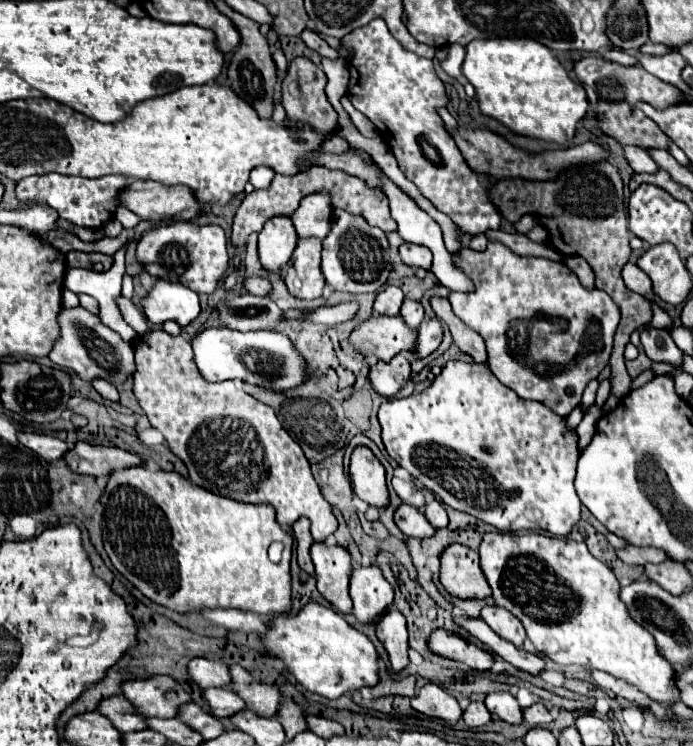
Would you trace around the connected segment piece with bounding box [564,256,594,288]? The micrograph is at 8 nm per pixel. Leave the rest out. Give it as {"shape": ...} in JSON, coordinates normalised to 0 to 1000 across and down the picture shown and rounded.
{"shape":[[[820,343],[814,346],[814,354],[837,373],[837,378],[846,383],[846,386],[857,386],[857,365],[854,359],[848,357],[848,351],[837,343]]]}

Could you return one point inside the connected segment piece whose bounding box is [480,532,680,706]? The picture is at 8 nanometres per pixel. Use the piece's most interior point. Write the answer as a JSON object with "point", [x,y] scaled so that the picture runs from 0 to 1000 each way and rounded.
{"point":[821,807]}

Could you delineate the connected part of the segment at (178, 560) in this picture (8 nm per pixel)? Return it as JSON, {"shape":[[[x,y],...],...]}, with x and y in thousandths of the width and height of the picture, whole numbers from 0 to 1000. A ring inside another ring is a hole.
{"shape":[[[193,625],[182,630],[167,630],[153,651],[153,660],[147,665],[147,678],[150,678],[150,697],[147,697],[147,724],[150,724],[150,737],[156,748],[162,751],[165,761],[188,777],[211,802],[216,802],[225,810],[234,810],[251,820],[271,823],[271,820],[289,820],[294,815],[341,815],[349,820],[369,820],[369,823],[410,823],[418,820],[421,815],[421,788],[418,788],[418,740],[421,740],[421,718],[407,710],[407,705],[398,700],[395,681],[390,676],[349,676],[338,673],[332,668],[312,665],[306,660],[291,657],[289,651],[280,651],[274,643],[263,641],[254,633],[219,633],[208,625]],[[392,727],[407,727],[410,729],[410,748],[404,756],[392,756],[387,748],[387,735]]]}

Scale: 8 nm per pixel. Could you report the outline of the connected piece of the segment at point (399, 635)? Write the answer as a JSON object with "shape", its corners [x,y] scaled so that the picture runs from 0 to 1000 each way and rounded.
{"shape":[[[560,818],[543,834],[543,853],[557,866],[563,890],[574,901],[589,893],[589,845],[574,818]]]}

